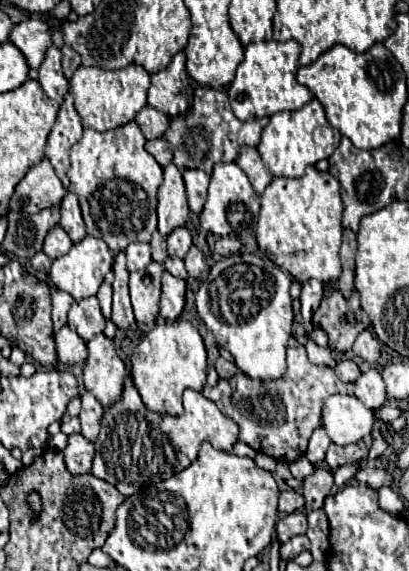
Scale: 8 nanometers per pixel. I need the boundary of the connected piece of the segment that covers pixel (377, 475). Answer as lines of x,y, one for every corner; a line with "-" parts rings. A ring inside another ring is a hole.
367,467
367,469
363,469
363,471
359,471
357,473
357,479
361,481
361,483
367,483
371,489
381,489
381,487
385,487
385,485
391,485
393,483
393,477
385,471
385,469
371,469
371,467

